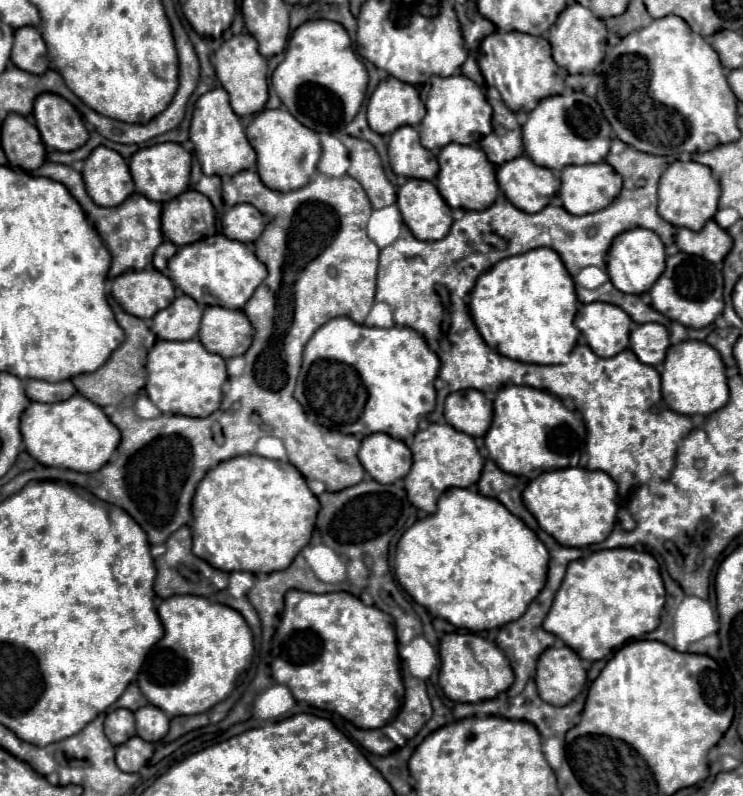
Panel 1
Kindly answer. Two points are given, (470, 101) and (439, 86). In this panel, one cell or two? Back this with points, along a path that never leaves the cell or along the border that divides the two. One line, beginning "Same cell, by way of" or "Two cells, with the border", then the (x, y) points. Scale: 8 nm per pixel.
Same cell, by way of (457, 90)

